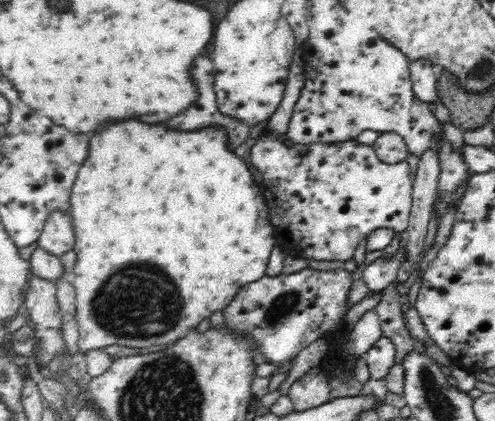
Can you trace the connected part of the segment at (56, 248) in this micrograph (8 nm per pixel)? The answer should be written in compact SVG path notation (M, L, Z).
M55 209L45 221L36 246L43 247L49 253L60 257L69 250L74 250L75 235L69 212Z

